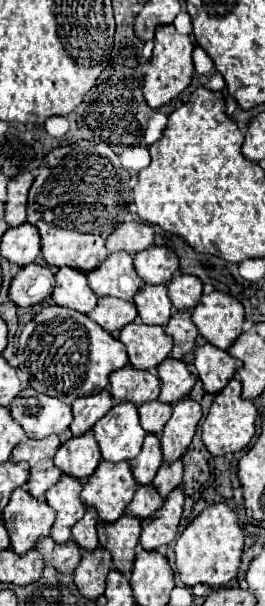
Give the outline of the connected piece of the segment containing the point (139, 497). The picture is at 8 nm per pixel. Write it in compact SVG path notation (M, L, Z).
M147 484L147 486L139 486L139 490L135 492L133 500L127 506L127 514L147 520L161 506L163 506L163 498L159 498L159 492L151 484Z

